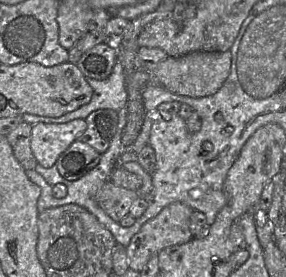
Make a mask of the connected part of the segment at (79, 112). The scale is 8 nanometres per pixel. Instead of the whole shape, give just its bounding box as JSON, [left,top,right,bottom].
[21,60,127,125]

